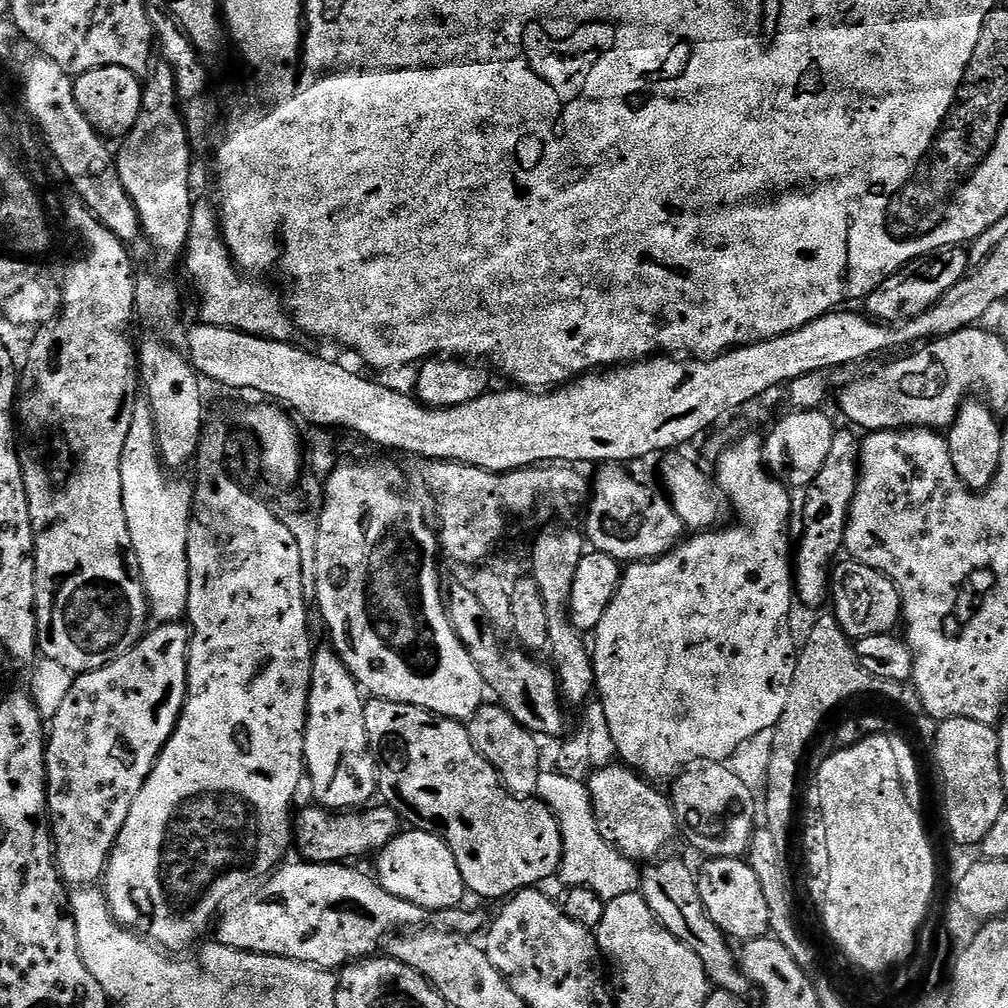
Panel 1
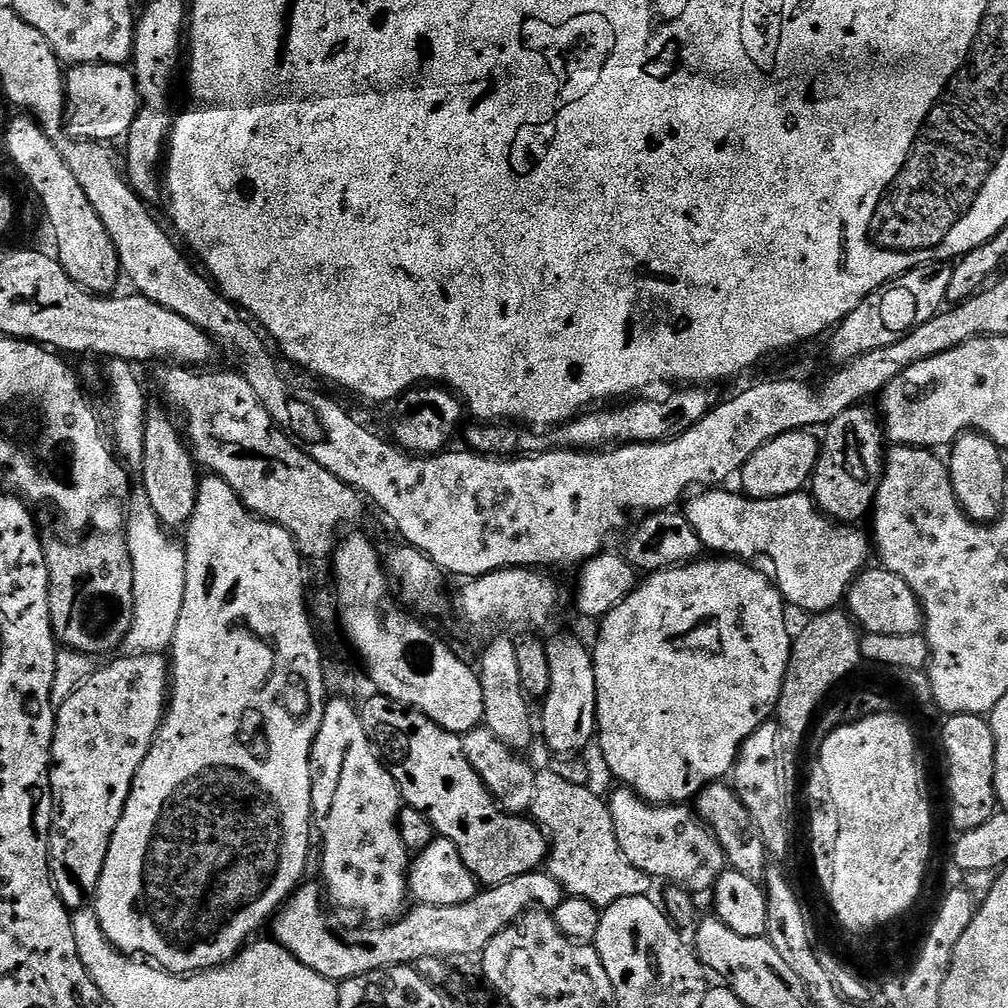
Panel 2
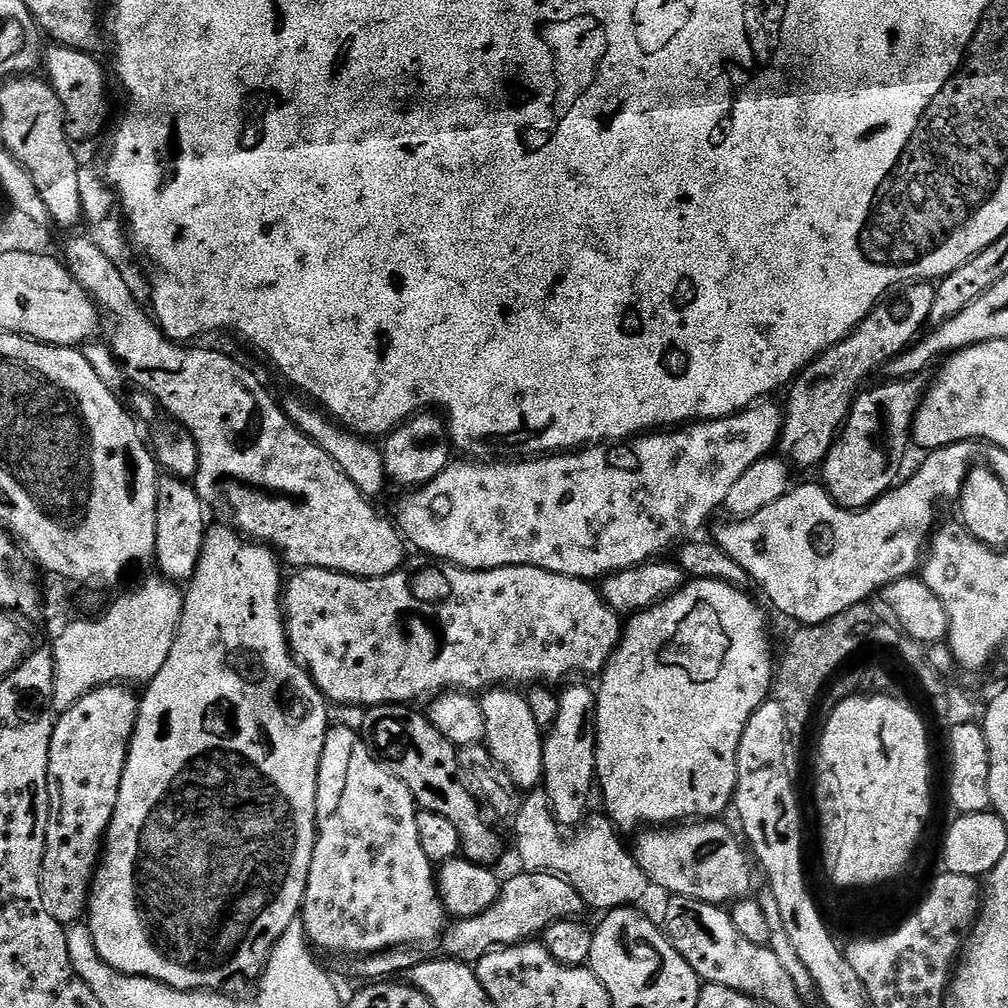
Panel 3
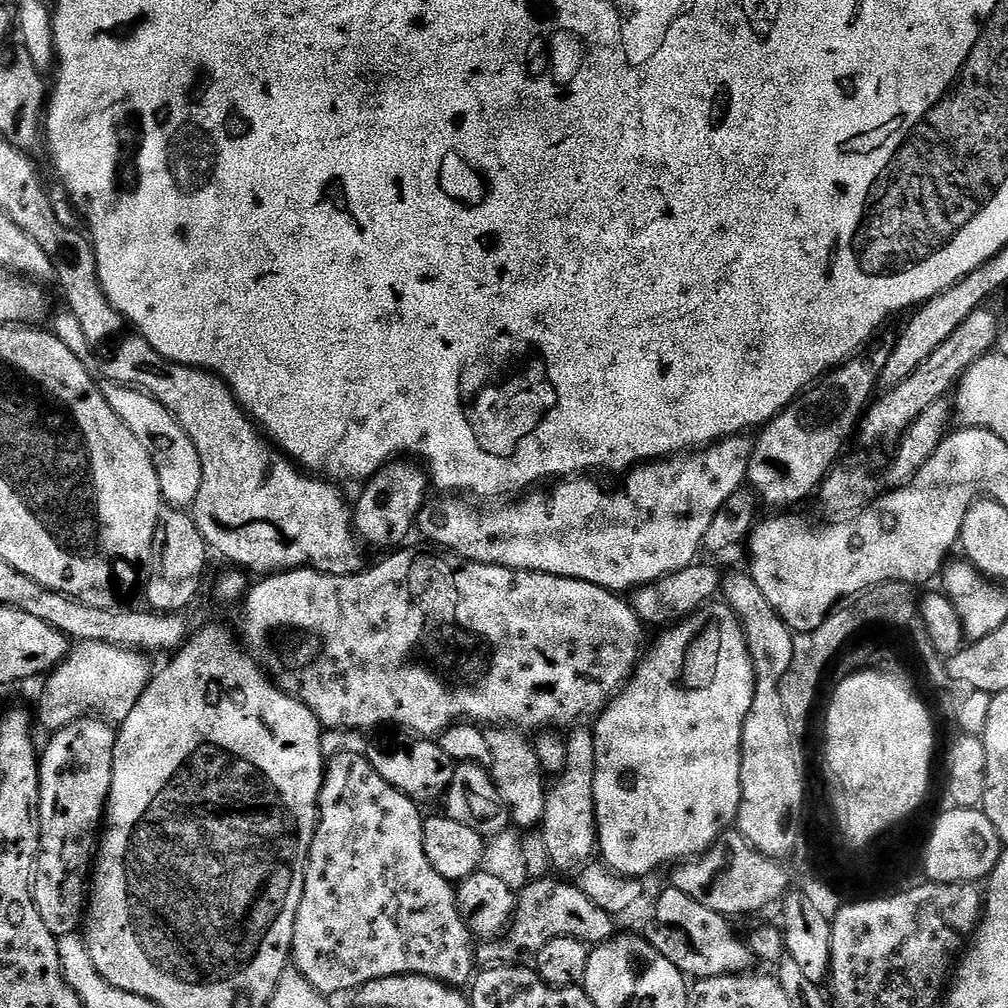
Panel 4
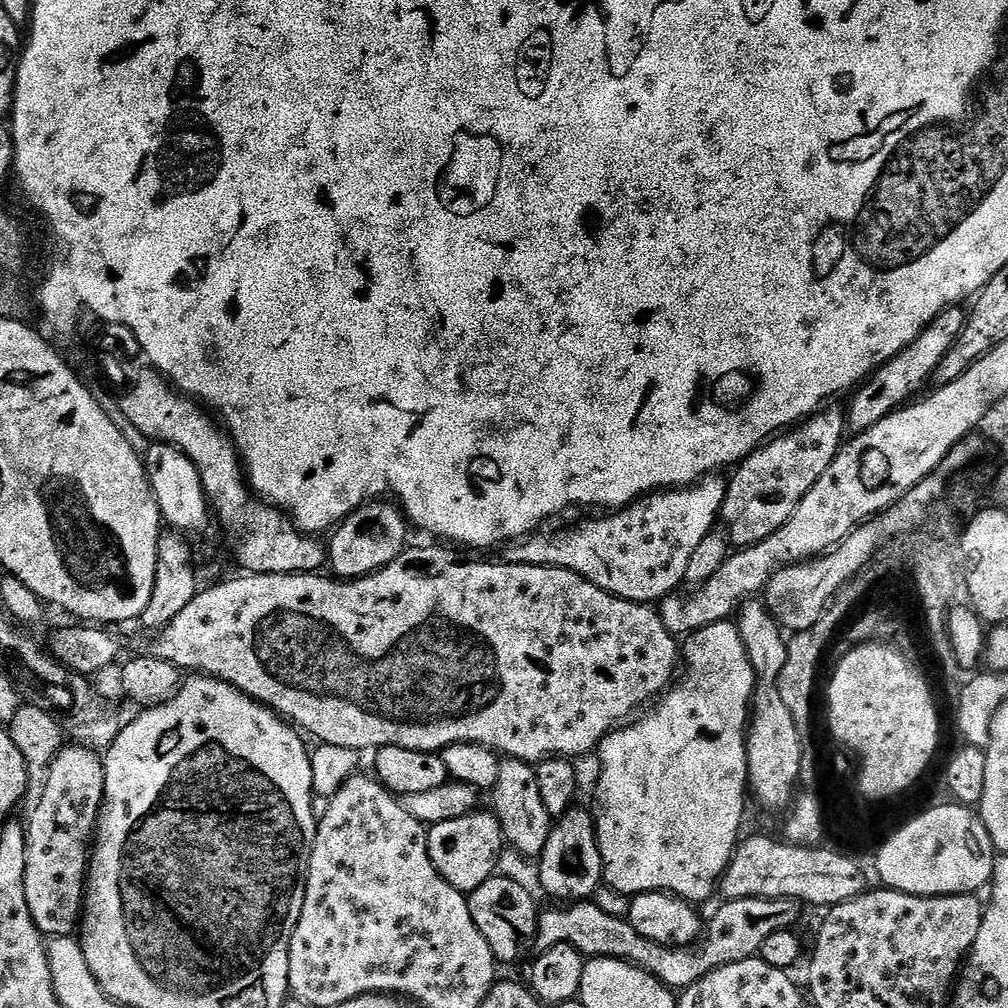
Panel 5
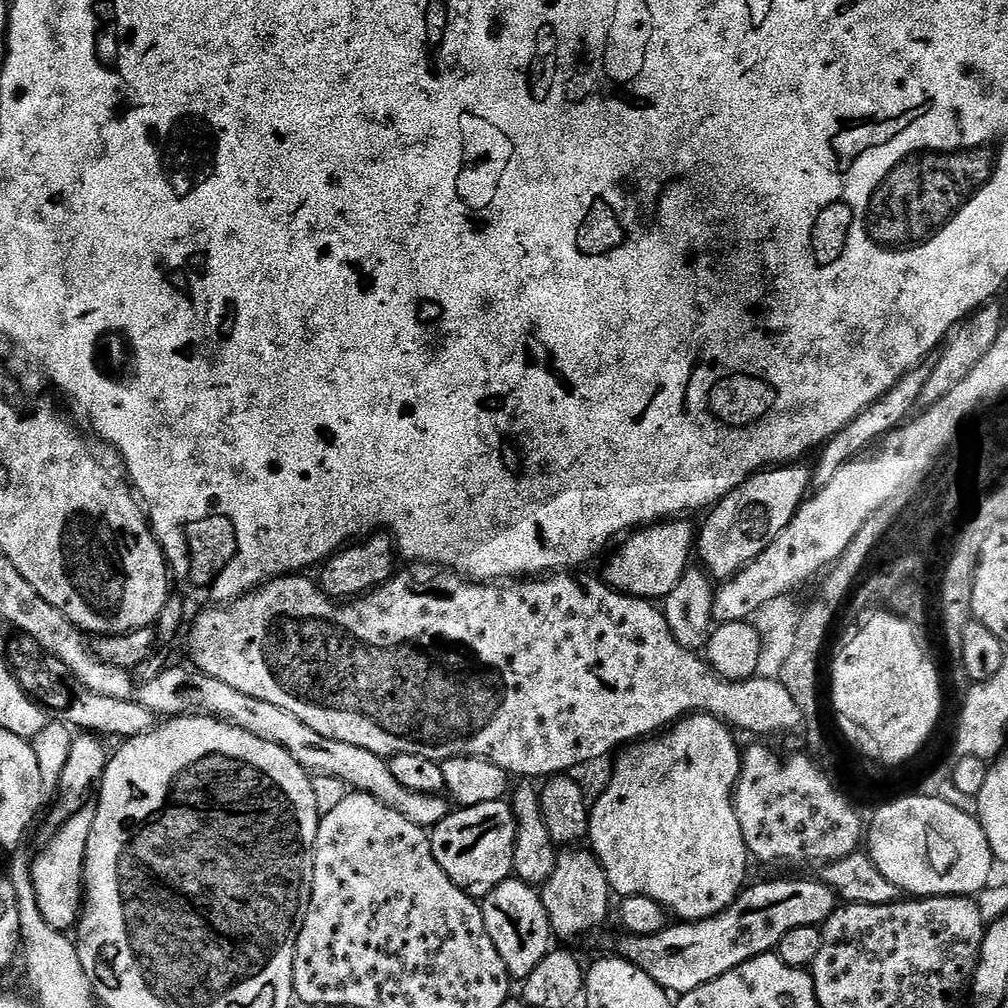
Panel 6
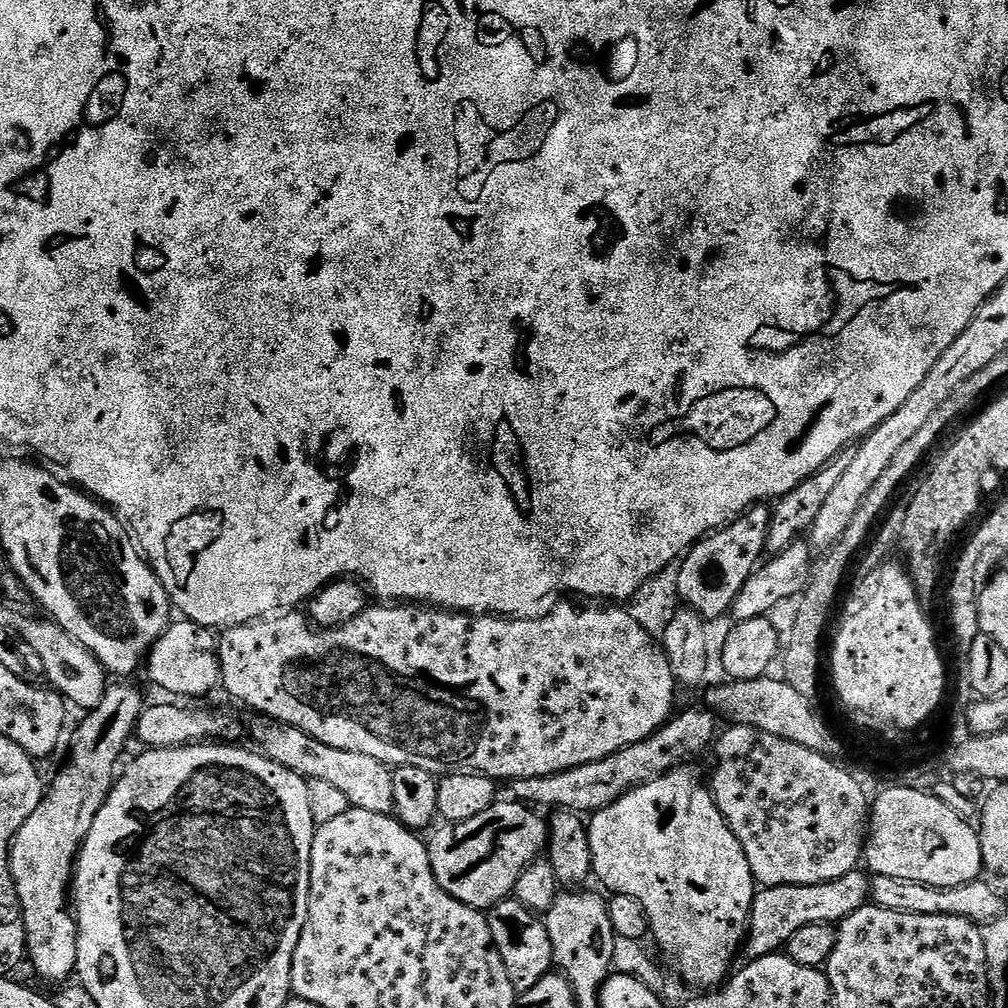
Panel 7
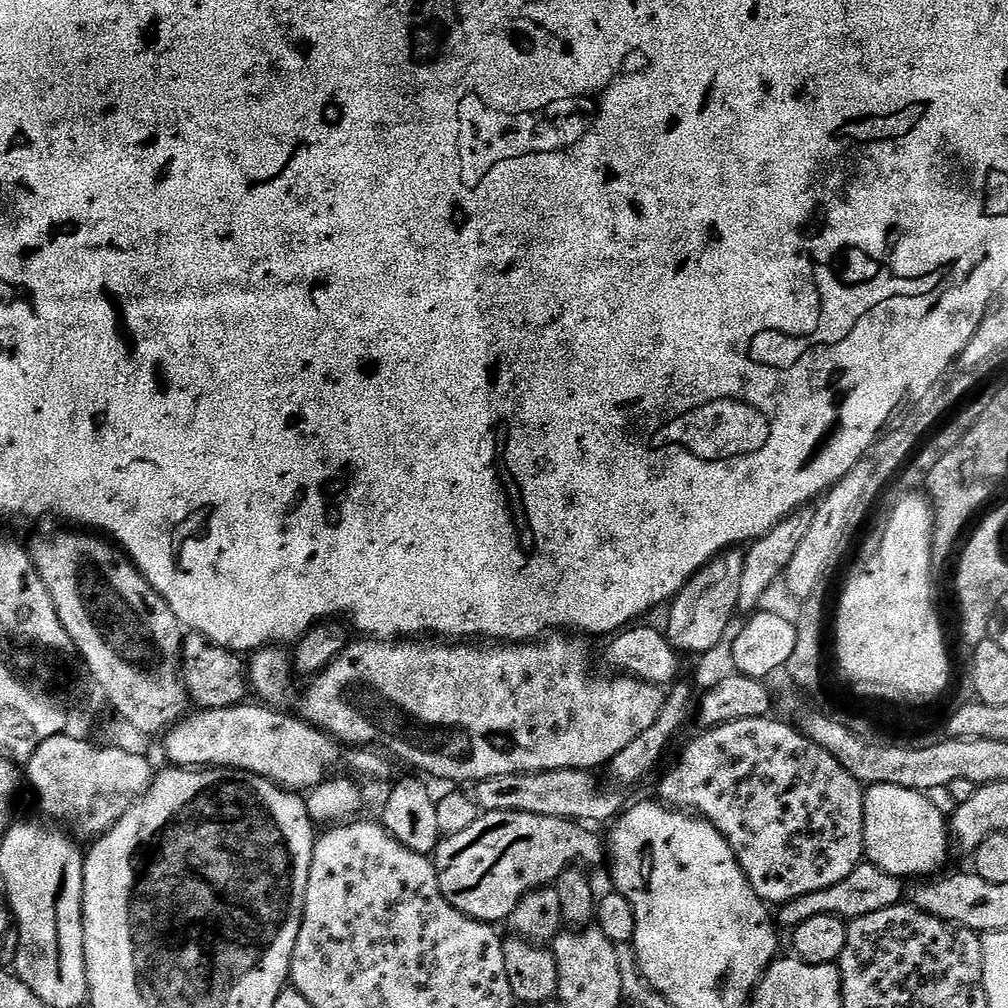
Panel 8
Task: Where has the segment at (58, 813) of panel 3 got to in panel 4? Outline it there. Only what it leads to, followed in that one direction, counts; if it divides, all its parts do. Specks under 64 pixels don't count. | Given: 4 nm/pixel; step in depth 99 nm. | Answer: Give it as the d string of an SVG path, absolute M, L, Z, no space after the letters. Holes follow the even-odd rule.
M85 718L51 733L52 741L42 748L40 849L32 877L32 897L42 922L57 938L76 932L86 916L90 873L114 774L116 734L117 729L107 719Z

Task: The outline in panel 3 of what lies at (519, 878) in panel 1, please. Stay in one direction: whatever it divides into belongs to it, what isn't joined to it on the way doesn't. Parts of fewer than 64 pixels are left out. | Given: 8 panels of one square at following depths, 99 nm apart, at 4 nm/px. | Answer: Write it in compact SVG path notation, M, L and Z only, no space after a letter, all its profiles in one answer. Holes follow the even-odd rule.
M379 704L377 708L367 709L363 713L363 735L378 753L384 767L406 782L410 794L423 811L454 822L454 830L458 830L460 846L467 859L475 864L495 865L495 860L504 852L504 844L499 834L492 832L491 826L484 821L485 813L480 801L472 797L468 787L460 780L457 745L448 741L423 711L412 710L402 704Z

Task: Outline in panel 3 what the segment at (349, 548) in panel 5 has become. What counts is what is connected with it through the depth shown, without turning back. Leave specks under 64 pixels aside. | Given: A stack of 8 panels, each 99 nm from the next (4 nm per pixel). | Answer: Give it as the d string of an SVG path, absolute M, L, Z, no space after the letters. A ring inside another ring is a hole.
M421 410L408 417L402 424L397 424L383 437L382 467L385 477L392 480L403 490L415 490L429 484L442 470L446 470L453 455L454 445L448 435L447 419L439 411Z

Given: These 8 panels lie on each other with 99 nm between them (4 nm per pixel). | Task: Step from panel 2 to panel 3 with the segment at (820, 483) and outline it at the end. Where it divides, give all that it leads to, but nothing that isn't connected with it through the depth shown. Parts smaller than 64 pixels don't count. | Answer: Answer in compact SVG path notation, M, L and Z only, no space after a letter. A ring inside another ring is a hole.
M923 375L911 376L909 380L889 379L888 384L880 384L877 388L868 386L852 401L852 409L848 411L848 417L844 420L839 436L832 444L828 457L824 460L822 471L824 471L823 487L827 488L832 500L841 504L844 508L865 508L888 493L901 479L900 467L904 464L904 455L910 448L910 433L912 421L916 419L916 412L920 409L920 400L926 391L926 380Z

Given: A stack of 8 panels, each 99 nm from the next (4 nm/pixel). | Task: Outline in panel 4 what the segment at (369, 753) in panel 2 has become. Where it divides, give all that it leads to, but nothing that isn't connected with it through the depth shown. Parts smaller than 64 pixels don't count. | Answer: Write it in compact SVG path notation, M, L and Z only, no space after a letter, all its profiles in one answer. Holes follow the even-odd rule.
M339 753L326 764L324 773L324 785L320 788L320 802L318 805L318 823L316 836L310 846L308 855L308 868L304 871L304 889L302 890L302 902L298 906L298 918L294 922L294 942L292 943L291 961L295 971L314 986L316 992L323 996L336 998L339 992L351 993L361 988L366 982L374 982L374 978L388 978L398 974L414 974L415 976L429 976L440 980L444 984L451 984L454 988L463 989L471 985L474 973L477 971L476 952L472 949L474 937L468 928L468 923L460 917L460 911L456 905L456 888L434 866L430 866L430 858L426 858L426 846L424 845L424 821L420 816L417 801L411 800L405 792L399 792L374 766L368 761L367 755L358 753Z

